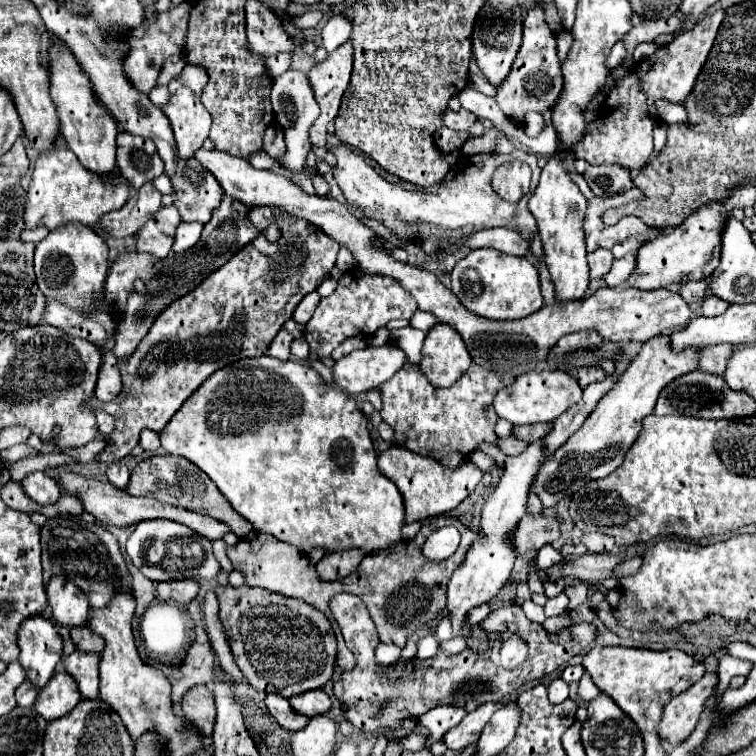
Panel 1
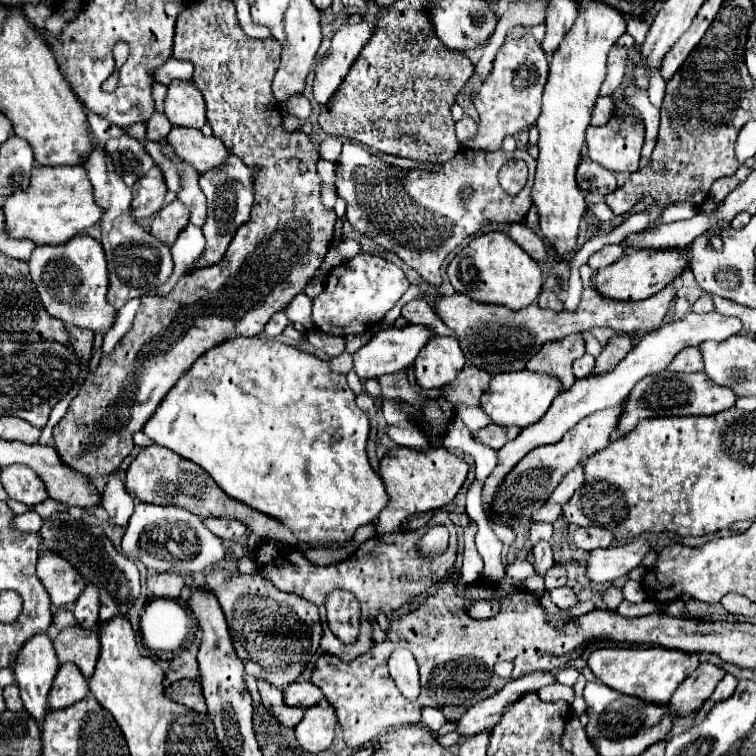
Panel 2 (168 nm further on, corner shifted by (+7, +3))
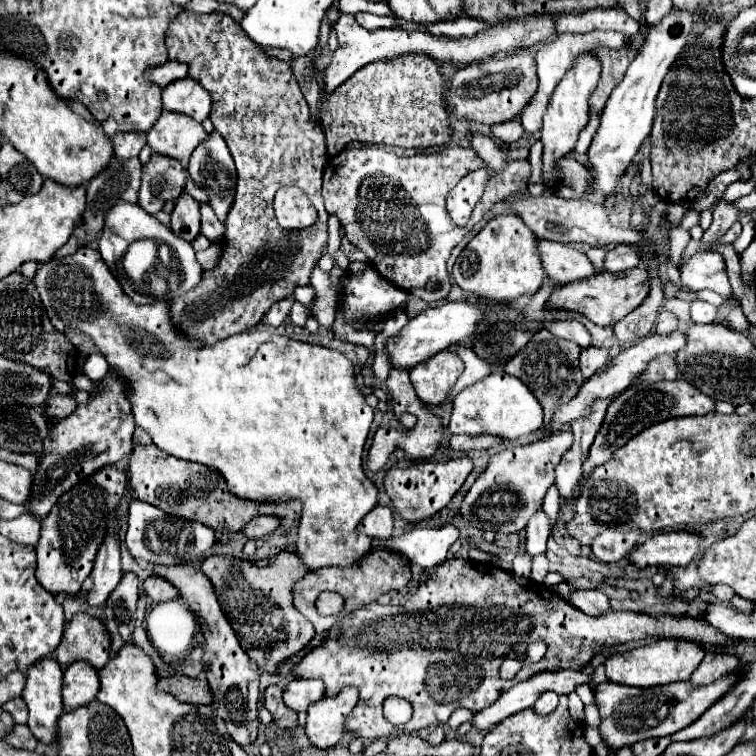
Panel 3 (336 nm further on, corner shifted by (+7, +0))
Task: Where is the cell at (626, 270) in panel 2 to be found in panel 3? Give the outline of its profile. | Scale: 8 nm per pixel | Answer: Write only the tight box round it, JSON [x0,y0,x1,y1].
[545,267,649,325]

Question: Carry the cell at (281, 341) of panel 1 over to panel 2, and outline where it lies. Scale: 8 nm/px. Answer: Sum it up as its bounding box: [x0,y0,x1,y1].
[263,312,291,338]

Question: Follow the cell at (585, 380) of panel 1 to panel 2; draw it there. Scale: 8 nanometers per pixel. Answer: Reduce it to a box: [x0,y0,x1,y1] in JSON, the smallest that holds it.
[573,354,595,380]

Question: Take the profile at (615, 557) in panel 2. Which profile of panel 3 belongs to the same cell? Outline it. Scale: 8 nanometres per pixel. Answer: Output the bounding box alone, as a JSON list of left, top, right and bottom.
[629,531,701,567]

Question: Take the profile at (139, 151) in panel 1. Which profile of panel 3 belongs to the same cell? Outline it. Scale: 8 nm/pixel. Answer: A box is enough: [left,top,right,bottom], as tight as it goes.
[55,157,143,257]

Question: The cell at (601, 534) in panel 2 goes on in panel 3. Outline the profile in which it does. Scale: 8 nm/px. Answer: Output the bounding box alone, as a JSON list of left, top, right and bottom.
[591,529,643,563]

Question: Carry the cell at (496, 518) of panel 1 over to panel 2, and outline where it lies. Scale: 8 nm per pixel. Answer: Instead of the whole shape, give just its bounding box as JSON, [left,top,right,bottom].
[481,312,743,546]

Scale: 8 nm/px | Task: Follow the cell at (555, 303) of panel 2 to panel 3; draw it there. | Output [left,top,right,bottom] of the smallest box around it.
[543,319,591,349]

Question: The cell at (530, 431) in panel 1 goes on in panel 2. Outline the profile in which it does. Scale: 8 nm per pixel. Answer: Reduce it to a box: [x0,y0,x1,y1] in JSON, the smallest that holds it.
[473,424,521,450]

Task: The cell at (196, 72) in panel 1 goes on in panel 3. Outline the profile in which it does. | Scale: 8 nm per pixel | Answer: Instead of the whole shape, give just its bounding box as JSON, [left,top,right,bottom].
[149,61,187,87]

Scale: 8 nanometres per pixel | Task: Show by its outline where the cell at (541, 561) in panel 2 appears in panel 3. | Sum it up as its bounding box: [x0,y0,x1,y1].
[525,509,551,555]

